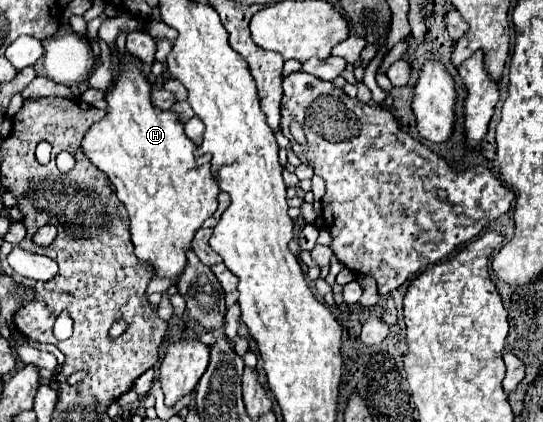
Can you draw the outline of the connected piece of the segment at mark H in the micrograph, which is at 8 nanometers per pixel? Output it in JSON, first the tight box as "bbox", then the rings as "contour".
{"bbox":[80,62,220,294],"contour":[[[118,62],[118,74],[110,90],[104,94],[104,100],[108,104],[106,116],[88,128],[80,150],[116,186],[118,198],[130,214],[130,232],[136,258],[150,262],[156,270],[156,276],[170,278],[172,286],[168,294],[176,294],[174,280],[186,266],[186,250],[190,250],[190,242],[202,222],[216,212],[216,196],[220,194],[220,190],[216,190],[216,180],[212,178],[208,154],[196,156],[198,146],[184,134],[184,122],[180,120],[180,114],[174,110],[166,112],[156,108],[150,94],[152,84],[146,74],[136,64]]]}

